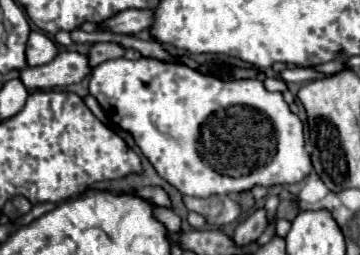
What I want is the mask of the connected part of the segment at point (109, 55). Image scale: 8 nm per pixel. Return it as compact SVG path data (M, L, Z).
M99 42L93 44L89 50L89 62L91 66L97 66L105 60L113 60L113 58L121 58L125 54L125 48L115 44L115 42Z

